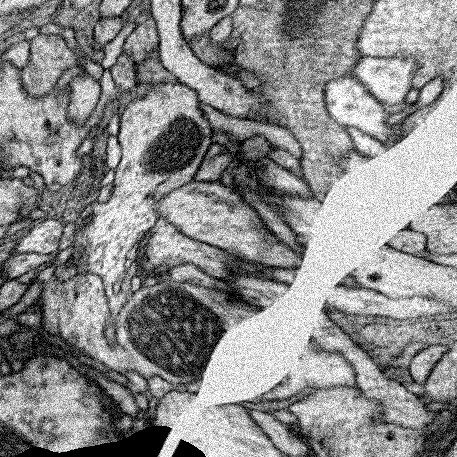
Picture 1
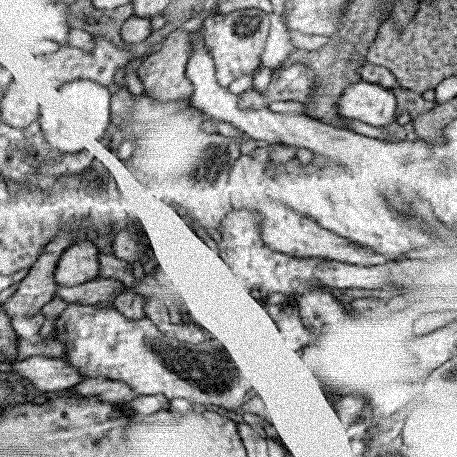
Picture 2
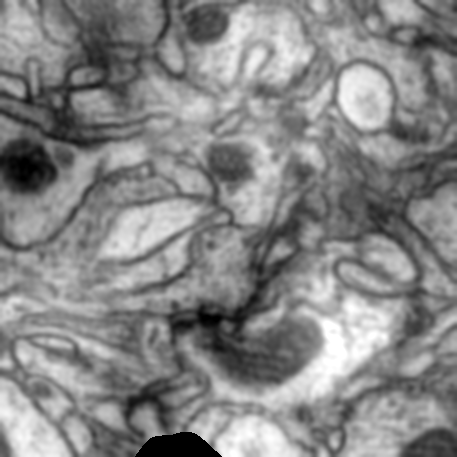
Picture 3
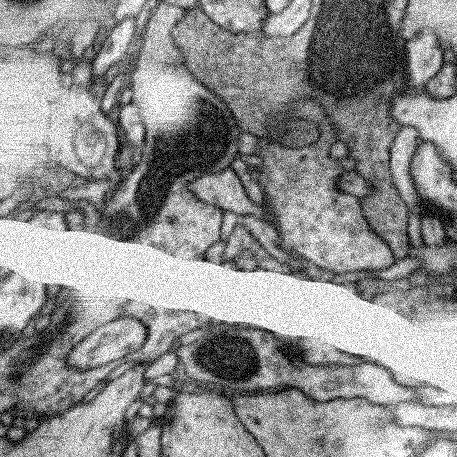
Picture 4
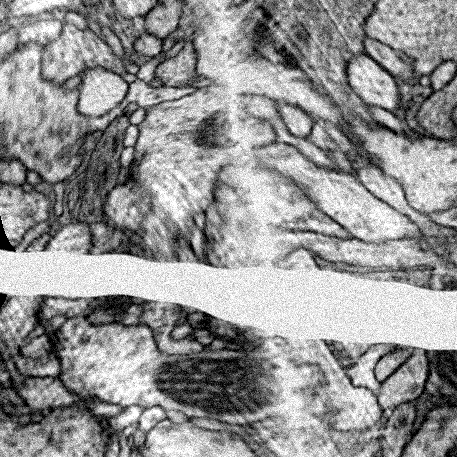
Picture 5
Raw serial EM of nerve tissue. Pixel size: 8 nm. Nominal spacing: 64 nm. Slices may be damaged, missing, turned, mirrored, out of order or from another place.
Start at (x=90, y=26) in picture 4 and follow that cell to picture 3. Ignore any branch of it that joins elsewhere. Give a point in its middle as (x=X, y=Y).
(x=349, y=39)

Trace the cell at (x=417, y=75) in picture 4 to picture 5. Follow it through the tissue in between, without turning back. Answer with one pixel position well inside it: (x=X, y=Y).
(x=399, y=66)

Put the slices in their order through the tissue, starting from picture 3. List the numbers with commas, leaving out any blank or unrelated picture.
3, 2, 5, 1, 4

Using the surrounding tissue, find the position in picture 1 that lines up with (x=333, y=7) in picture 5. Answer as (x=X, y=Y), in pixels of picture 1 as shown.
(x=312, y=26)

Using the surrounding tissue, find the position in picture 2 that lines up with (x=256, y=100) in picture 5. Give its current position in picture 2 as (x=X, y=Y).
(x=245, y=138)

